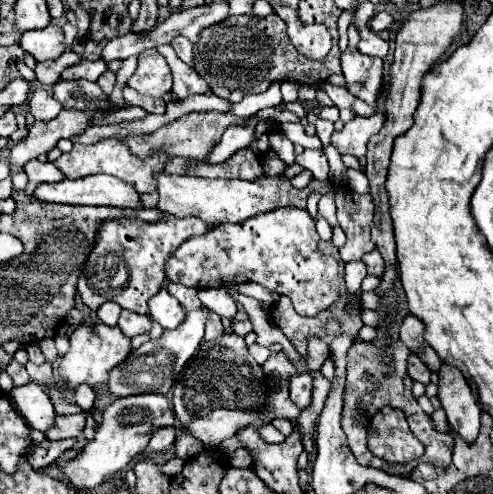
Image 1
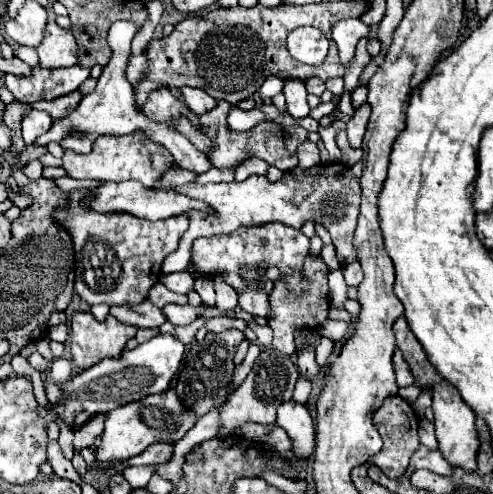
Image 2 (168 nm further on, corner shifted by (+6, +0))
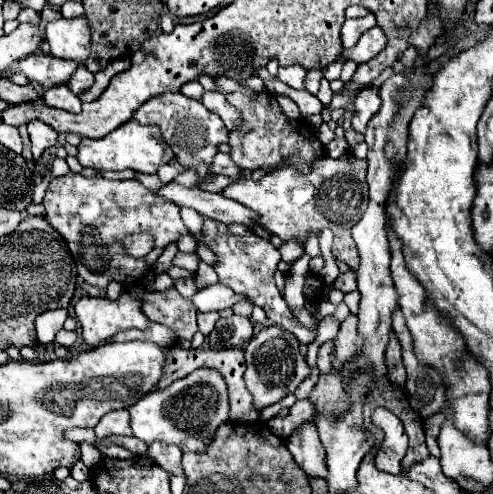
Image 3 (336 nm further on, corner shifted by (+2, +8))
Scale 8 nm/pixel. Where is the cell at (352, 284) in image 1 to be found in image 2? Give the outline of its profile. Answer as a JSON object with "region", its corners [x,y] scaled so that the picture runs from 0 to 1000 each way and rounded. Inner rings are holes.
{"region":[[[694,543],[686,547],[673,547],[669,559],[669,603],[673,603],[673,619],[694,628],[698,623],[698,611],[706,607],[706,575],[698,575],[698,551]]]}

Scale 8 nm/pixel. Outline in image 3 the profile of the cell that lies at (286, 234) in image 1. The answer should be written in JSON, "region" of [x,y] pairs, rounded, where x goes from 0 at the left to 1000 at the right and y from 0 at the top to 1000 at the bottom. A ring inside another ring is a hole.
{"region":[[[588,486],[588,490],[576,490],[576,494],[572,494],[568,514],[572,514],[572,526],[576,526],[576,530],[596,534],[596,530],[617,514],[617,498],[609,498],[600,486]]]}

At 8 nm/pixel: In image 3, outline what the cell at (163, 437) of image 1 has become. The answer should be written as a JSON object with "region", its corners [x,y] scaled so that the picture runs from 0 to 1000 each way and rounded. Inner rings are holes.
{"region":[[[304,899],[300,903],[300,919],[320,943],[329,943],[349,964],[365,964],[369,960],[369,943],[365,943],[369,915],[365,915],[365,907],[345,903],[345,899]]]}

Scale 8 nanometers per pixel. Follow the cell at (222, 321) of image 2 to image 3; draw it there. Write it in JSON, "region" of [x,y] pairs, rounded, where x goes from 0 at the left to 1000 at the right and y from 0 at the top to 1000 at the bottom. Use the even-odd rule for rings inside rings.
{"region":[[[402,632],[402,668],[414,680],[422,680],[430,672],[430,664],[434,664],[434,656],[438,656],[442,644],[446,640],[438,632]]]}

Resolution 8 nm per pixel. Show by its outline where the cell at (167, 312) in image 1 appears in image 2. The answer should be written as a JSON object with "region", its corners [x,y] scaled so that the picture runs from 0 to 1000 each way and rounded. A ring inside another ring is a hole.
{"region":[[[341,615],[329,623],[333,640],[341,652],[349,652],[353,660],[381,660],[385,652],[394,652],[402,640],[410,640],[418,619],[410,623],[389,623],[389,619],[361,619],[361,615]]]}

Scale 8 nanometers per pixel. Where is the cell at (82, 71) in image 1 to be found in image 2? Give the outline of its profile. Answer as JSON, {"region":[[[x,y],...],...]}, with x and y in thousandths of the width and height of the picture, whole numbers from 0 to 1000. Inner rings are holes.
{"region":[[[146,134],[146,138],[122,138],[122,142],[89,142],[73,138],[65,154],[45,158],[28,150],[8,154],[8,174],[28,190],[37,206],[65,211],[73,202],[105,202],[118,194],[130,194],[138,186],[150,186],[162,178],[162,170],[183,154],[178,138]]]}

